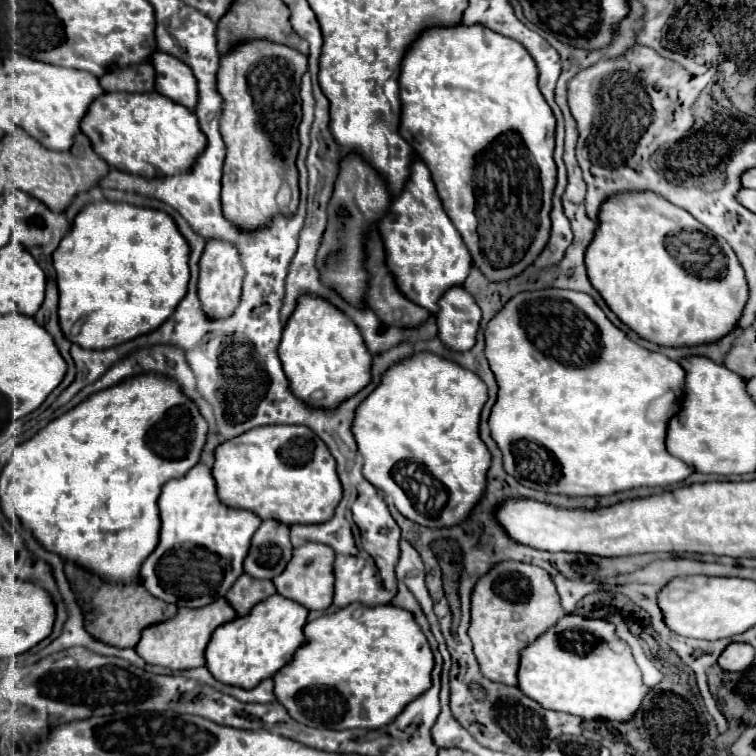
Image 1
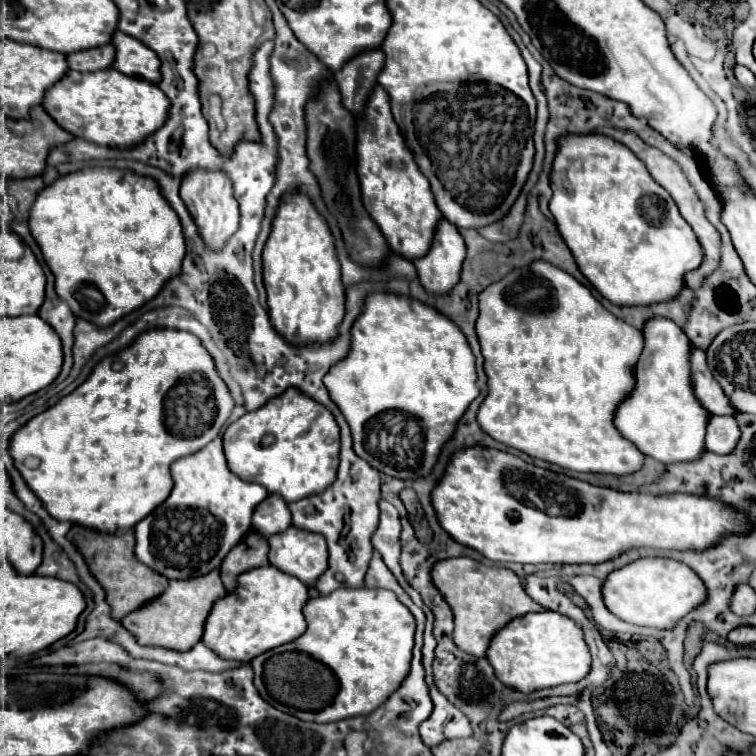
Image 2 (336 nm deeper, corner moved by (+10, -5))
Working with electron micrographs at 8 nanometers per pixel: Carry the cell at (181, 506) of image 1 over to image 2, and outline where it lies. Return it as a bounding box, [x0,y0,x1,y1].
[134,436,268,580]

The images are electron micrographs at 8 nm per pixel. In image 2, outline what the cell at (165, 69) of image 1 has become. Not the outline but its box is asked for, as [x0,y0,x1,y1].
[112,30,160,84]

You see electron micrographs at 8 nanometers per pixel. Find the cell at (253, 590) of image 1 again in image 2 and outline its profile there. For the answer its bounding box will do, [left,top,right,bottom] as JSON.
[220,530,268,592]

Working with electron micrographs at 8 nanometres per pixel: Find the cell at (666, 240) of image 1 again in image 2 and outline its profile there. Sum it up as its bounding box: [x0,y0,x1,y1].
[550,134,704,306]

